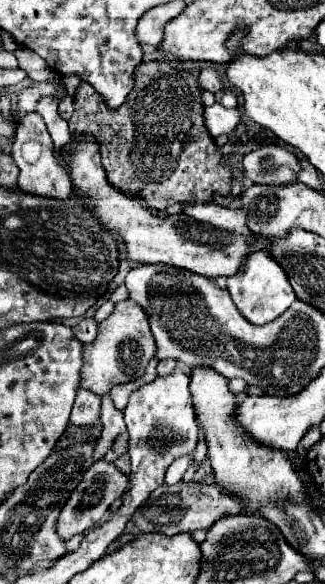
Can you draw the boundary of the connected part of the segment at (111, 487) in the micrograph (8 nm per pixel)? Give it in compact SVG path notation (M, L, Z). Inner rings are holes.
M104 460L94 462L88 470L86 476L82 476L82 482L78 484L78 488L74 488L72 496L66 500L66 504L62 506L62 512L58 516L58 524L56 524L56 532L60 540L70 540L74 534L82 534L94 526L98 526L102 522L102 518L106 516L110 504L120 498L124 494L124 490L128 488L128 476L124 476L122 472L118 472L114 468L114 464L108 464Z

